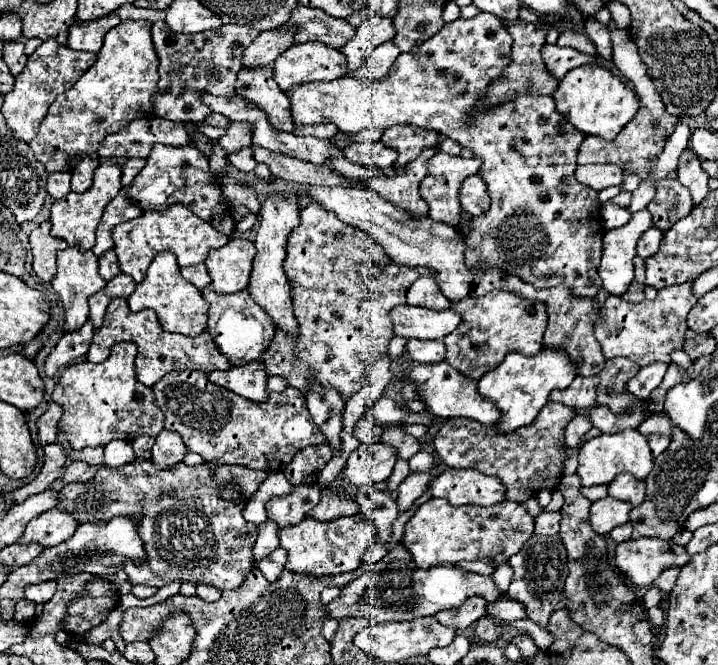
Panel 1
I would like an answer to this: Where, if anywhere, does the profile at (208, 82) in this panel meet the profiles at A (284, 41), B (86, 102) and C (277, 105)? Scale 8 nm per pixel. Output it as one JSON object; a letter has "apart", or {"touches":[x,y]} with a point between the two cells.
{"A":{"touches":[246,48]},"B":{"touches":[158,68]},"C":{"touches":[236,80]}}

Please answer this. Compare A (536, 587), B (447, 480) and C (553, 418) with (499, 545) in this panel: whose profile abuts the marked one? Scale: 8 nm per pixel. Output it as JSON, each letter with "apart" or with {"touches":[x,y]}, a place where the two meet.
{"A":{"touches":[520,548]},"B":{"touches":[467,504]},"C":{"touches":[515,501]}}

